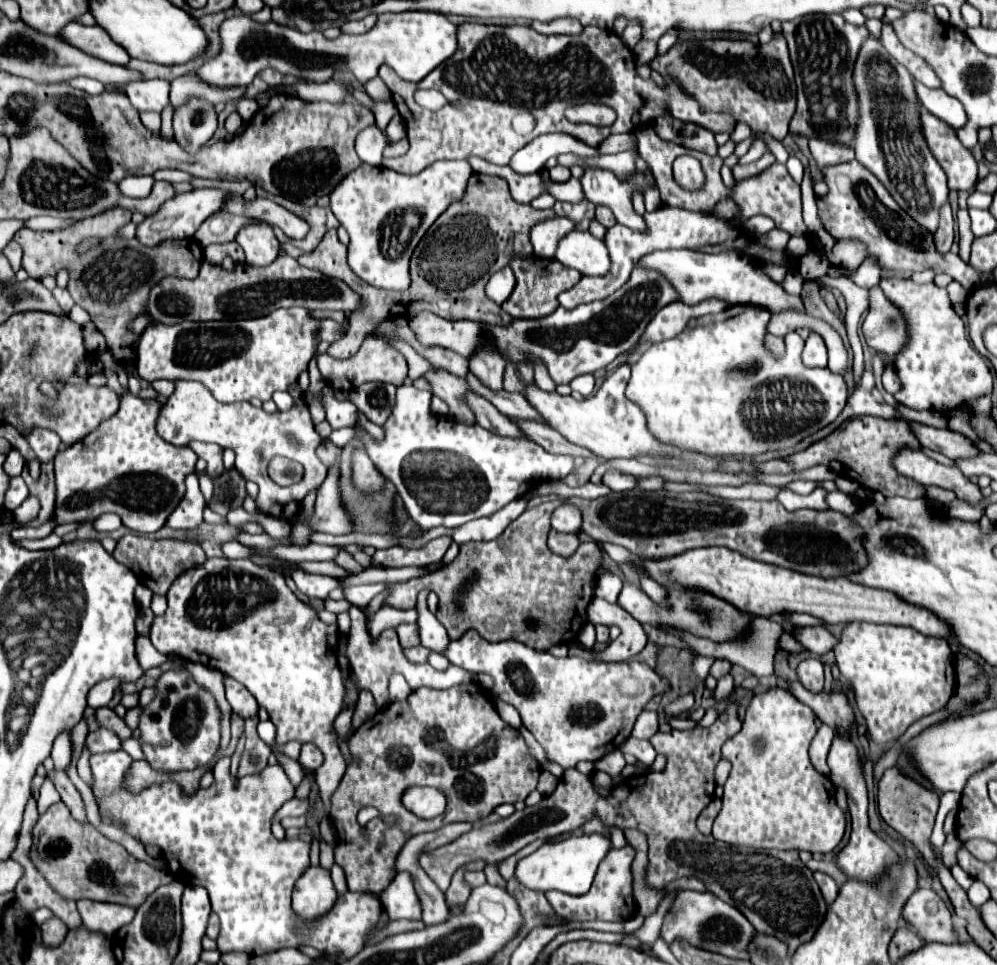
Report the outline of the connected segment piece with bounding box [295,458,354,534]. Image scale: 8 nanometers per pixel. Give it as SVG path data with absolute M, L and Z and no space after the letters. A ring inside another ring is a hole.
M340 458L328 468L324 484L316 492L315 511L312 518L306 518L302 512L295 523L305 521L316 532L328 534L352 534L354 520L344 508L340 494Z

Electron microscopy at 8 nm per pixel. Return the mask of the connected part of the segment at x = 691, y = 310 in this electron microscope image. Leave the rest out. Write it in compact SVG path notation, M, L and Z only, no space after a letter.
M716 298L704 300L704 302L696 304L696 306L688 306L684 302L672 302L672 304L668 304L668 306L664 306L662 310L656 312L656 316L650 320L642 340L658 342L658 340L672 338L672 336L680 334L692 318L718 313L720 310L725 310L728 306L728 303L716 300Z

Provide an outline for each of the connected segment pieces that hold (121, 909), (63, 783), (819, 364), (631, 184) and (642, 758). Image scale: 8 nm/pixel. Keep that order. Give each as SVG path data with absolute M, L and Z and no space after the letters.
M80 900L78 912L82 916L82 922L90 930L104 932L106 936L114 936L116 930L120 930L124 924L128 924L134 918L134 910L128 906L116 906L94 900Z
M50 772L48 776L54 780L54 786L56 786L56 790L60 792L60 798L62 798L62 802L68 806L70 814L72 814L80 824L88 824L82 796L80 796L80 792L76 790L76 786L70 782L68 774L66 774L66 772L64 772L64 774L54 774L54 772Z
M810 332L810 336L806 338L806 346L804 346L804 352L802 352L802 362L806 366L812 366L812 368L826 368L826 362L828 362L826 344L820 338L820 334Z
M586 168L580 178L580 184L582 184L584 196L594 204L608 206L620 224L646 230L643 216L636 214L632 207L632 196L636 192L644 193L650 186L656 186L656 180L650 168L636 170L632 172L632 176L626 176L626 178L616 176L612 170Z
M628 738L628 740L622 744L622 752L636 756L636 760L642 762L642 764L646 764L646 766L652 766L652 762L654 762L654 758L656 758L656 750L652 748L652 744L650 744L648 740Z

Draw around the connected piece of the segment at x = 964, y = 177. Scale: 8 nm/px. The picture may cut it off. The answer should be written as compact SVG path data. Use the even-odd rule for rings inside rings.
M926 108L922 110L924 110L924 136L928 138L932 154L936 154L936 160L940 162L940 166L948 176L948 188L958 192L960 190L970 192L978 180L978 166L974 156L970 154L968 148L960 144L954 128L950 128L936 116L928 114Z

